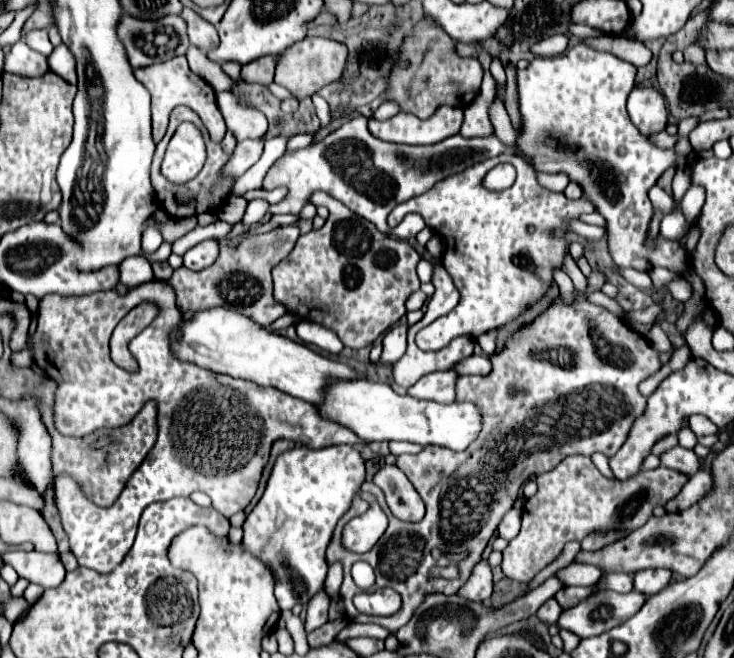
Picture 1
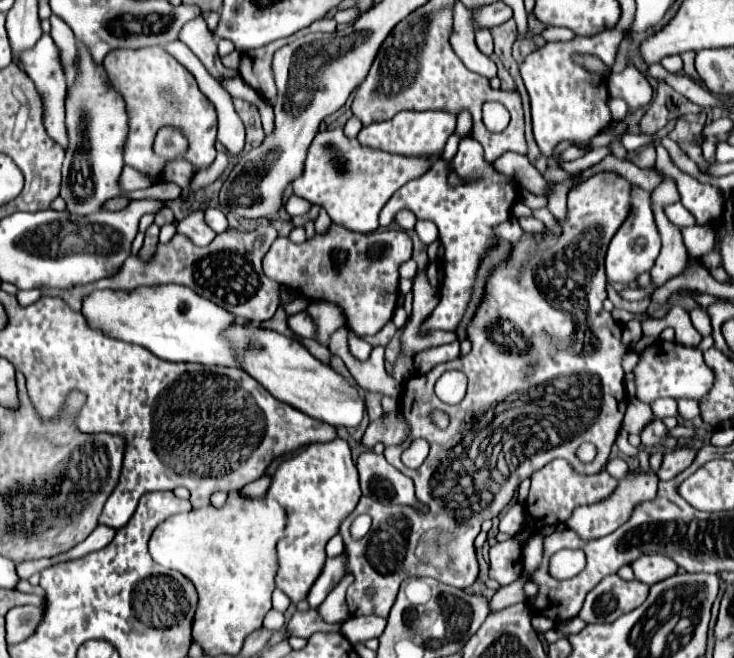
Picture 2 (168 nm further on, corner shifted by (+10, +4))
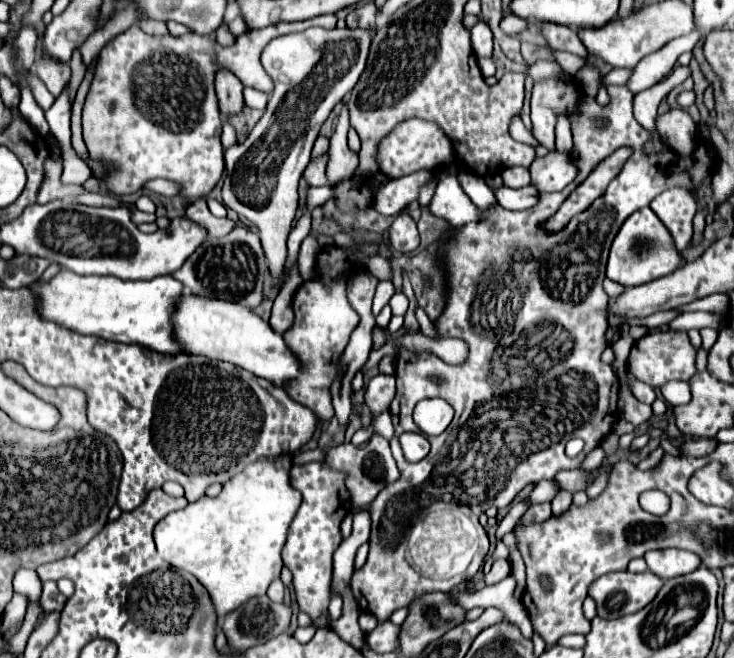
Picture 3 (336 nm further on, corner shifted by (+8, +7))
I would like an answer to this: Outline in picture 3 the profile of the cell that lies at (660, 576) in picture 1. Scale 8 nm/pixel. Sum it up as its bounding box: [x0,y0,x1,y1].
[644,548,702,580]

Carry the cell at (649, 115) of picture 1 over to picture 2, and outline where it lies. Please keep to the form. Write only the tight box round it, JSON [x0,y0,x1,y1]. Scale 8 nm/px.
[610,99,628,121]

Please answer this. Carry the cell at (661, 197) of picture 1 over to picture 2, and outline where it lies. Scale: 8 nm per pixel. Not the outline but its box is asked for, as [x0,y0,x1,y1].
[666,203,694,227]

